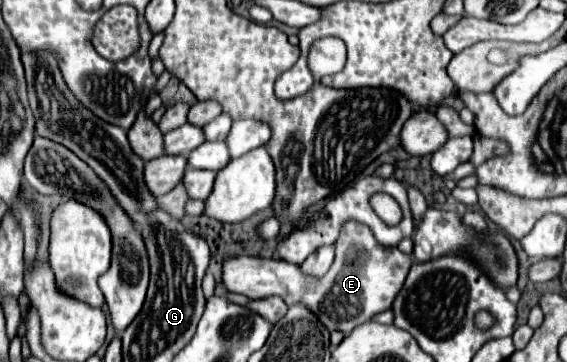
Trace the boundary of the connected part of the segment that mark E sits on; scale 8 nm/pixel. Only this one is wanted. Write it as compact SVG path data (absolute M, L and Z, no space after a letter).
M347 220L335 242L335 260L325 278L315 280L301 276L301 268L285 260L235 256L223 260L221 280L229 292L245 294L251 300L277 294L287 302L287 306L293 302L305 302L331 332L341 330L343 334L349 334L355 326L391 308L393 298L401 290L411 264L411 256L403 254L399 248L379 246L367 225Z

